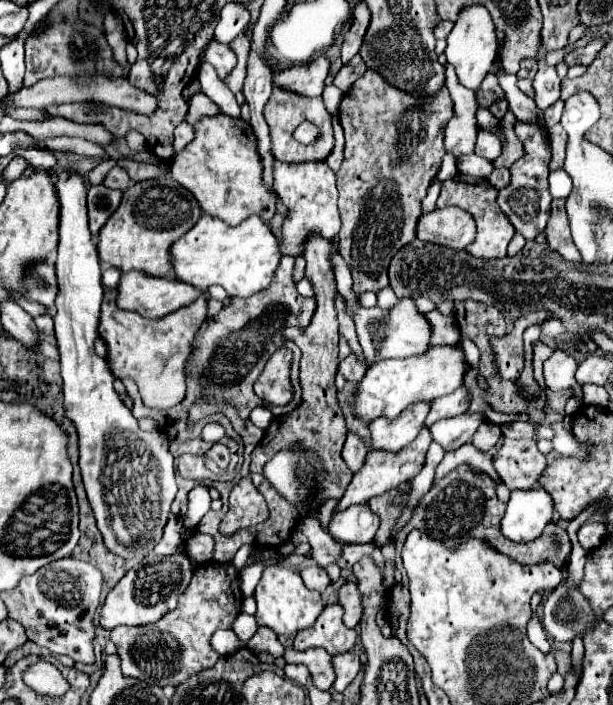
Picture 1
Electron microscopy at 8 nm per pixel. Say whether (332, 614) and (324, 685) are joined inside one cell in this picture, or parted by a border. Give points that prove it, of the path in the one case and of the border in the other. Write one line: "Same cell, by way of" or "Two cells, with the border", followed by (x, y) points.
Two cells, with the border (292, 647), (297, 651), (321, 648), (332, 656)

